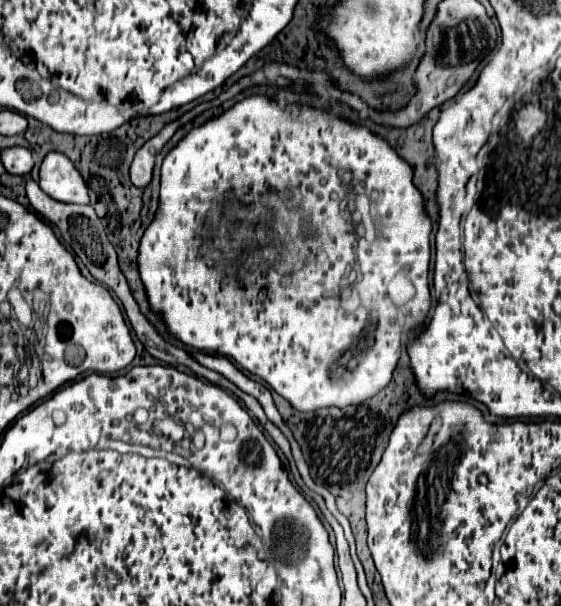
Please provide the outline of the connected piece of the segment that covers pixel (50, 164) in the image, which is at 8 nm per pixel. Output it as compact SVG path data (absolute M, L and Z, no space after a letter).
M49 153L39 171L39 187L55 201L89 205L89 193L75 165L61 153Z

